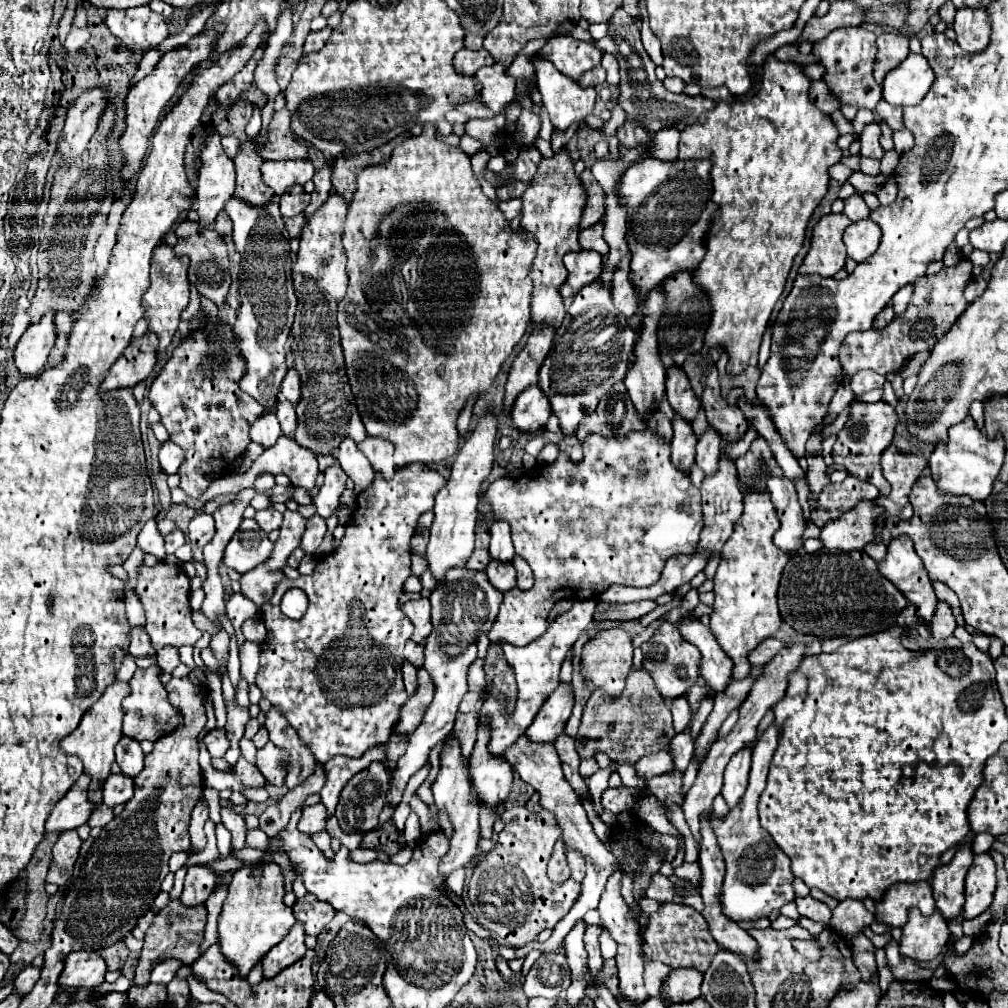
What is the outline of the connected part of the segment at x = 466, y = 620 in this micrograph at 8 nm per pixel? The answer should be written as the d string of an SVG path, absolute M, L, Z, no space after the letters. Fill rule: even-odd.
M451 569L445 577L443 585L437 585L431 591L431 605L433 605L433 631L425 639L425 671L431 675L435 685L435 695L431 705L425 711L421 725L409 735L409 745L405 755L397 761L395 769L391 771L391 791L389 791L389 805L397 807L409 777L421 769L427 761L429 751L435 747L437 741L445 739L455 723L457 707L467 693L467 667L477 657L477 637L487 633L497 617L501 605L501 593L493 589L489 579L483 571L469 571L469 569Z

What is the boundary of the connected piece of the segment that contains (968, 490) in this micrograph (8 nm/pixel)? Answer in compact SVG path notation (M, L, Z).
M965 417L965 421L949 429L947 443L939 441L935 445L935 451L929 457L931 477L943 493L969 495L973 501L985 501L1003 465L1003 453L1005 453L1005 445L1001 435L995 435L993 439L989 439L987 433L979 429L971 417Z

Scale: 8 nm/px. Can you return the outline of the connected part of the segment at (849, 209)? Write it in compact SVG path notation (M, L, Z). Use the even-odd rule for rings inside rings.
M851 195L845 199L845 209L843 213L851 219L851 221L859 221L859 219L867 219L869 217L869 207L865 205L861 195Z

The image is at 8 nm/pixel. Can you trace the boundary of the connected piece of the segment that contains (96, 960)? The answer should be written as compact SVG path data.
M73 951L65 959L65 969L59 977L59 987L95 987L105 981L105 961L91 951Z

